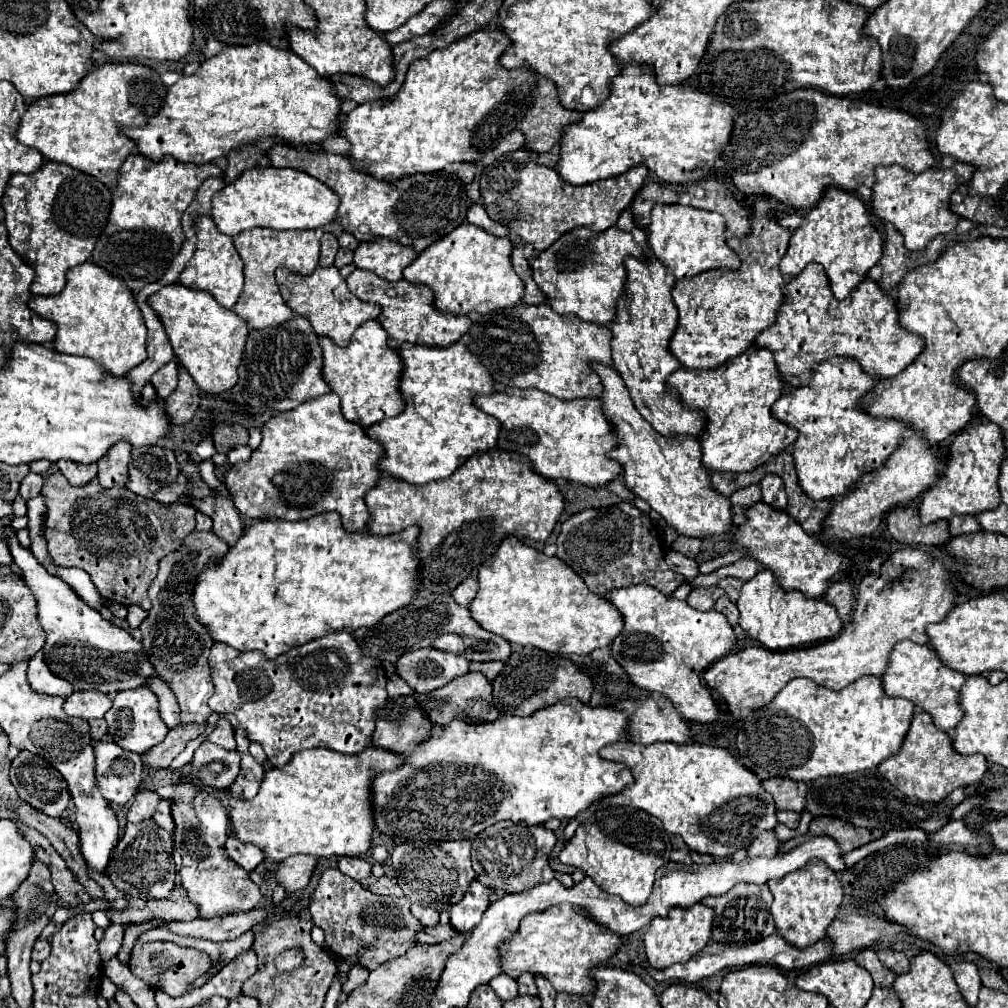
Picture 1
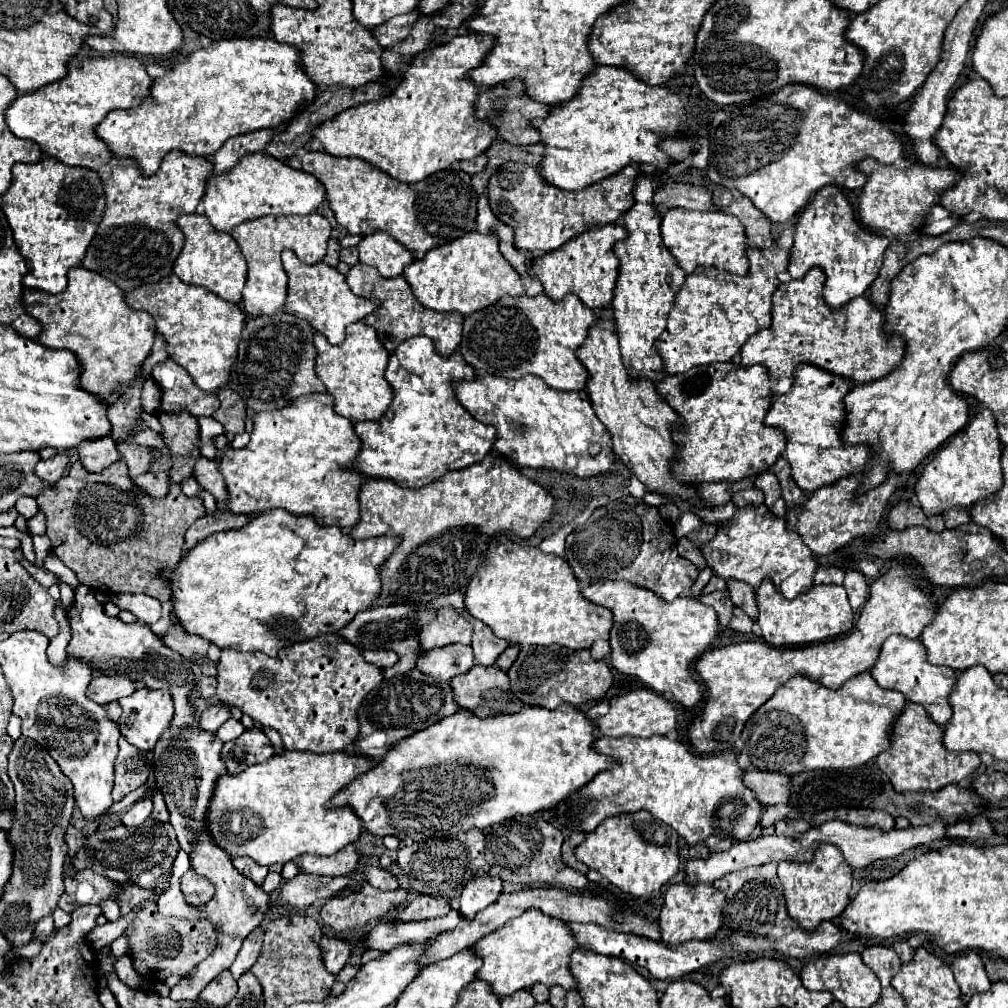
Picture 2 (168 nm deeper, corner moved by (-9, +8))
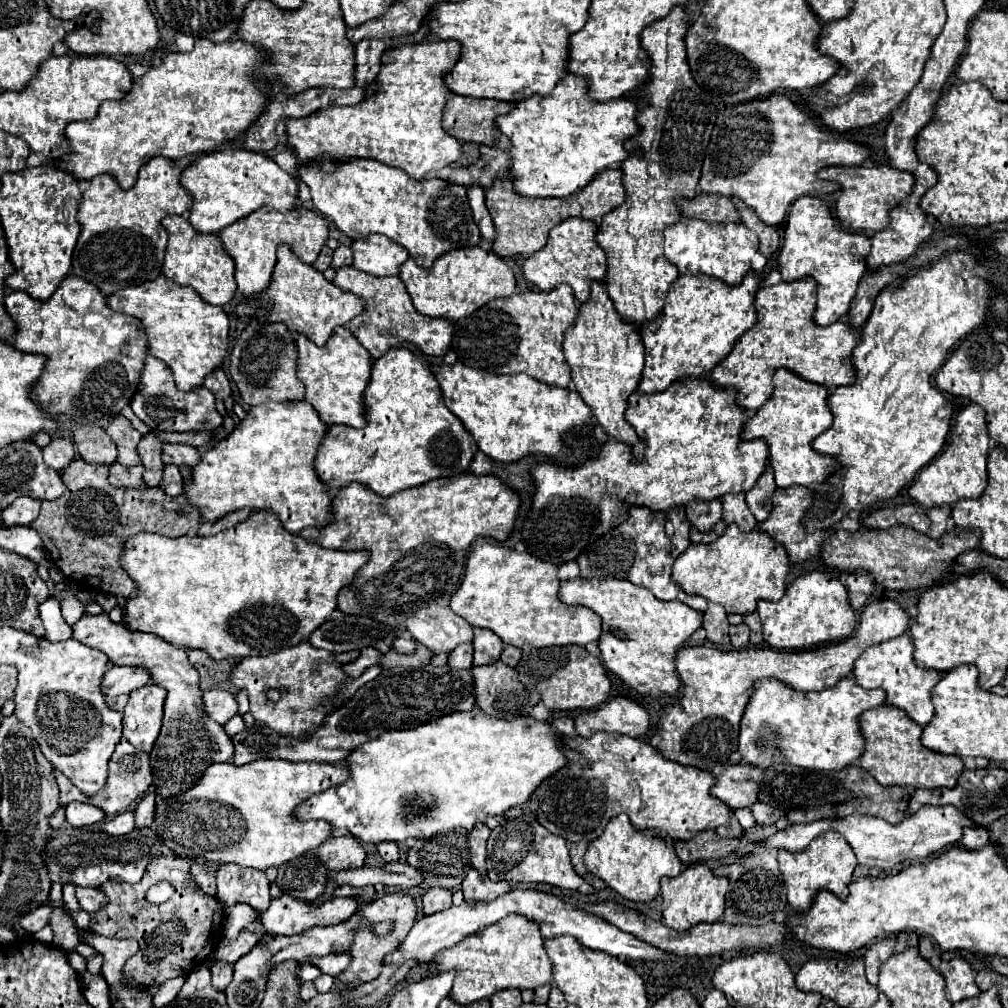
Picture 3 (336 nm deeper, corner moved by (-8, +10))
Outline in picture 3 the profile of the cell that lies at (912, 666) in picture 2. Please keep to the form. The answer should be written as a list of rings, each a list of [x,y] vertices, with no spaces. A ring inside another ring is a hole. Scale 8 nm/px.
[[[901,635],[889,641],[883,641],[879,645],[869,647],[861,657],[855,661],[855,681],[865,689],[883,689],[887,693],[887,703],[903,709],[915,723],[925,727],[929,719],[933,719],[933,703],[931,703],[931,691],[941,679],[941,671],[931,669],[919,669],[915,667],[913,659],[913,643],[909,635]]]

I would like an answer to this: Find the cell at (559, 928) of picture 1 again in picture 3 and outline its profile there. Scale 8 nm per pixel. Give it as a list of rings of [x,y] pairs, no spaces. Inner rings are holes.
[[[507,915],[505,919],[485,927],[483,931],[477,931],[469,937],[465,937],[461,943],[457,943],[457,947],[449,947],[445,951],[441,951],[435,959],[435,967],[431,969],[431,973],[435,971],[449,971],[455,969],[457,977],[451,989],[451,997],[457,1003],[473,1003],[473,1001],[481,1001],[481,999],[489,999],[493,993],[515,987],[515,989],[537,989],[539,985],[551,985],[553,981],[553,963],[547,957],[547,951],[543,947],[543,937],[541,931],[537,927],[537,923],[533,923],[531,919],[525,919],[523,915]]]

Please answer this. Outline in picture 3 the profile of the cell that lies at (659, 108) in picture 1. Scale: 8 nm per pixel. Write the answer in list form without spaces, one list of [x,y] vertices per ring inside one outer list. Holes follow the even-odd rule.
[[[565,75],[561,83],[551,91],[551,95],[533,95],[525,101],[515,103],[515,109],[507,115],[497,117],[499,129],[511,139],[513,147],[509,149],[511,155],[511,175],[513,187],[519,195],[527,197],[569,197],[581,191],[597,173],[609,167],[619,167],[627,157],[635,151],[625,149],[625,141],[635,137],[641,129],[637,125],[639,107],[633,99],[619,97],[613,101],[593,101],[589,95],[589,79],[581,75]]]

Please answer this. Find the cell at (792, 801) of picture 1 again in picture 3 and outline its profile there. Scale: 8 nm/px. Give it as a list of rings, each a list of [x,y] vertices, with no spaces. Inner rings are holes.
[[[749,763],[729,765],[717,777],[717,783],[711,791],[733,809],[751,807],[757,801],[757,791],[761,791],[761,775],[763,771]]]

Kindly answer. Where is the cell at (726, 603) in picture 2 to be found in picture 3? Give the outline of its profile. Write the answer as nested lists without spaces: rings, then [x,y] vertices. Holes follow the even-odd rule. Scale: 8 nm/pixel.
[[[709,603],[705,611],[703,627],[707,629],[707,639],[719,645],[729,645],[729,621],[725,607],[717,603]]]

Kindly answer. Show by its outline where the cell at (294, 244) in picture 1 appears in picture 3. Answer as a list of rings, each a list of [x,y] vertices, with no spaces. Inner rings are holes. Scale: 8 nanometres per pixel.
[[[261,207],[259,211],[253,211],[251,215],[225,227],[219,233],[219,237],[221,237],[227,253],[235,261],[235,281],[237,281],[239,291],[243,295],[255,295],[255,293],[265,291],[265,287],[269,287],[269,283],[271,283],[277,245],[287,243],[291,247],[291,251],[303,263],[313,263],[329,237],[329,223],[325,217],[317,215],[315,211],[303,209],[303,207],[297,207],[289,213],[279,213],[271,207]]]

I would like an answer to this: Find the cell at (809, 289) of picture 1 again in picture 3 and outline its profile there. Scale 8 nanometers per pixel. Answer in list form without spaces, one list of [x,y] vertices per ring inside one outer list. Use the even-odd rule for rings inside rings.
[[[803,277],[791,283],[779,283],[773,287],[761,287],[755,295],[757,323],[737,339],[733,351],[713,369],[711,381],[719,387],[731,387],[737,391],[737,403],[745,409],[759,409],[769,395],[773,395],[773,371],[779,367],[791,369],[807,381],[839,387],[849,385],[855,379],[851,351],[859,343],[859,329],[847,319],[839,319],[833,325],[821,327],[813,321],[817,305],[817,281]]]

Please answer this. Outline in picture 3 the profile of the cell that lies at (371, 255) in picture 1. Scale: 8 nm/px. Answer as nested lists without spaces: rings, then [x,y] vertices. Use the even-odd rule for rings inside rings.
[[[369,235],[353,245],[353,267],[375,277],[399,275],[399,267],[409,259],[409,251],[393,243],[387,235]]]

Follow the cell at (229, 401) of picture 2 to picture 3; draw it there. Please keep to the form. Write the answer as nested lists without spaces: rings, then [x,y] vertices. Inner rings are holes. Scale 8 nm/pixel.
[[[217,369],[211,375],[207,375],[205,377],[205,387],[211,389],[217,399],[229,399],[231,393],[233,393],[231,391],[231,385],[229,385],[229,379],[225,377],[223,369]]]

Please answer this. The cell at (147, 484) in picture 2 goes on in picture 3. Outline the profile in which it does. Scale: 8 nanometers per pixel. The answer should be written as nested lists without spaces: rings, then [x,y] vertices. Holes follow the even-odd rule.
[[[119,463],[111,465],[111,475],[109,475],[109,483],[113,483],[115,487],[135,487],[135,489],[145,489],[145,481],[143,481],[143,465],[135,465],[131,469],[125,469]]]

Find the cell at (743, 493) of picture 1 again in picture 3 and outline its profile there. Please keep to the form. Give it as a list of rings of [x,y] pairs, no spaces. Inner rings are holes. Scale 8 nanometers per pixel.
[[[723,495],[721,503],[725,523],[737,523],[741,531],[751,531],[755,527],[757,521],[745,503],[745,495]]]

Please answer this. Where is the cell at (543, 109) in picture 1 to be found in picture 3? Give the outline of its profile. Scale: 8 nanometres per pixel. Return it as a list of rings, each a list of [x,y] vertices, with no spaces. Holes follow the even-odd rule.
[[[451,95],[445,109],[443,109],[443,129],[461,139],[461,141],[475,141],[475,143],[485,143],[485,145],[491,145],[491,147],[497,147],[497,149],[503,149],[507,151],[511,147],[511,139],[505,137],[495,119],[499,115],[505,115],[509,113],[511,109],[515,107],[515,103],[509,103],[509,101],[495,101],[495,99],[477,99],[477,97],[463,97],[463,95]]]

